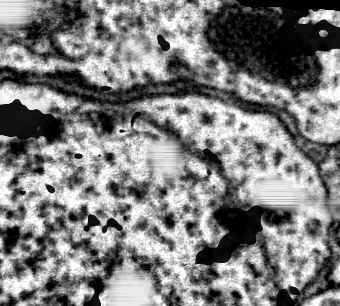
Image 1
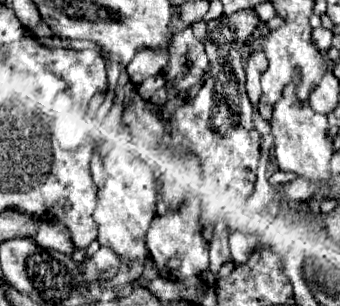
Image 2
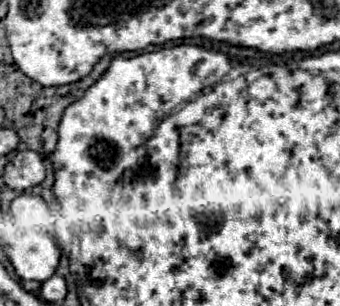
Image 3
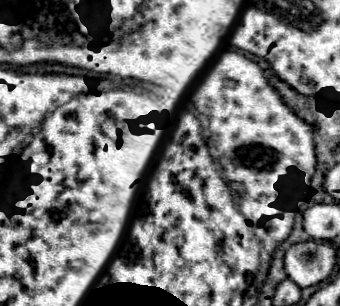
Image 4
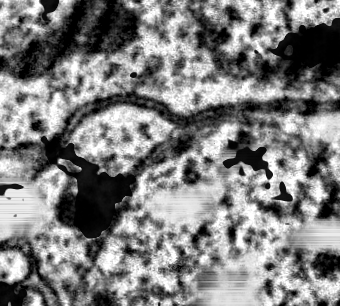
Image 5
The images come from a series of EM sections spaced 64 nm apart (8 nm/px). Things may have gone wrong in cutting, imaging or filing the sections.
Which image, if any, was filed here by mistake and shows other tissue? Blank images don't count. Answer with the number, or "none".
2

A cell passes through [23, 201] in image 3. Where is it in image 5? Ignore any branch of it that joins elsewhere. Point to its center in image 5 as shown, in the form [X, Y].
[10, 266]

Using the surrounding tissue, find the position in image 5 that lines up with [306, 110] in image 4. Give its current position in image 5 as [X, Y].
[31, 154]

